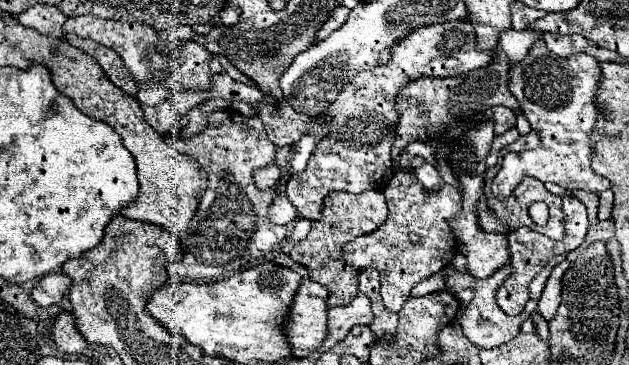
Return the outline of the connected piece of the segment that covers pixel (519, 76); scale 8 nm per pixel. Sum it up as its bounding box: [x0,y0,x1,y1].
[492,38,610,198]

